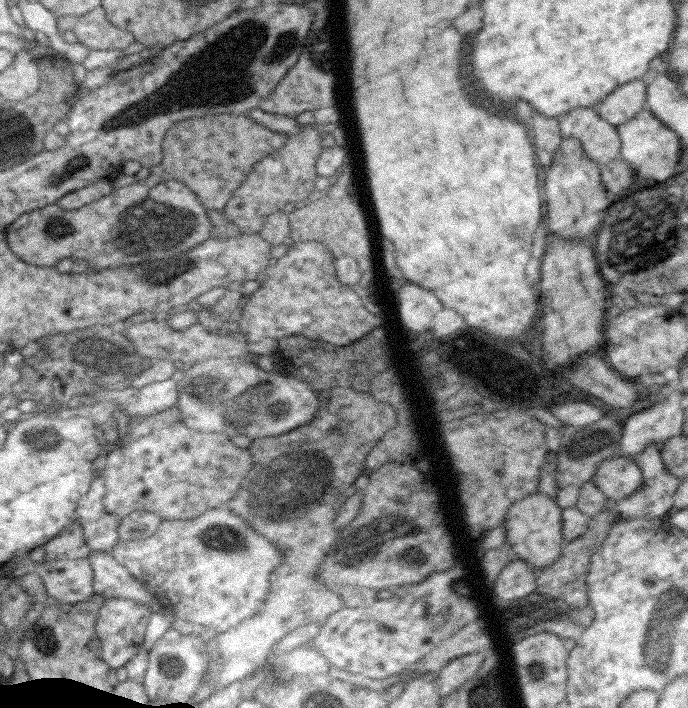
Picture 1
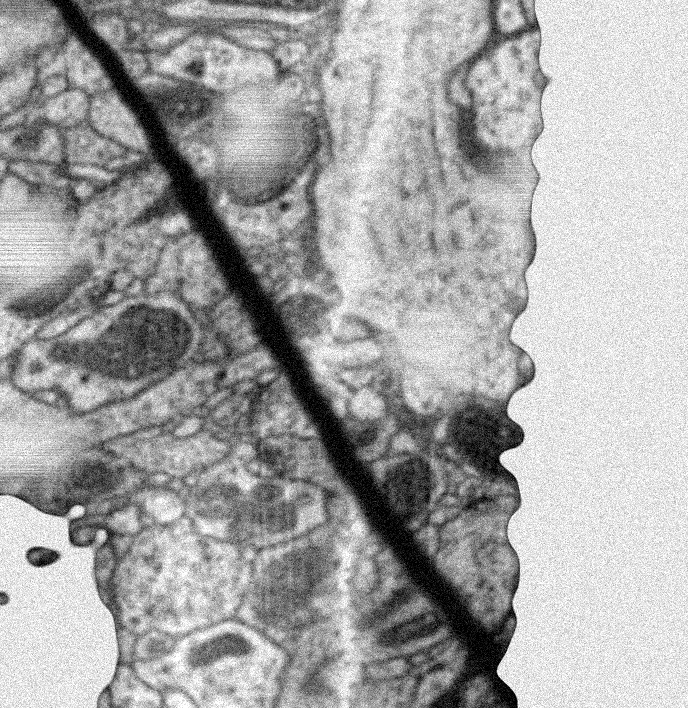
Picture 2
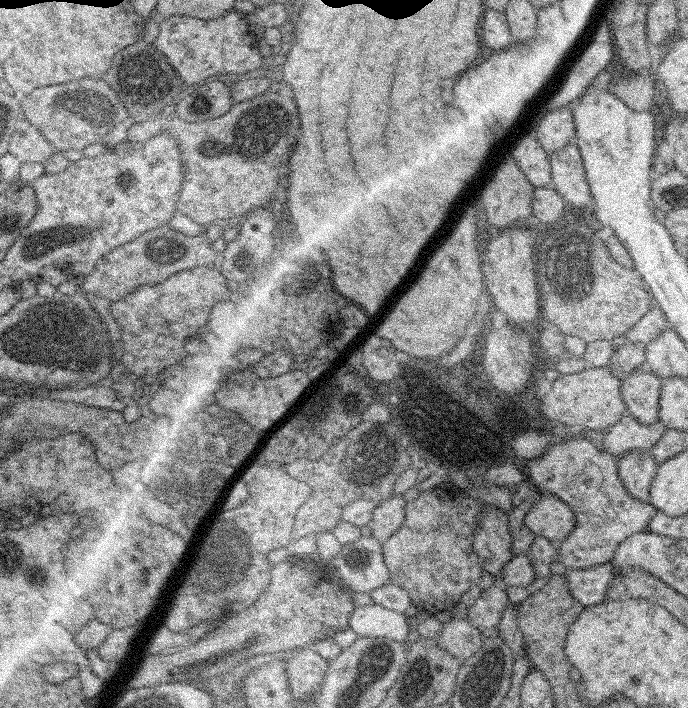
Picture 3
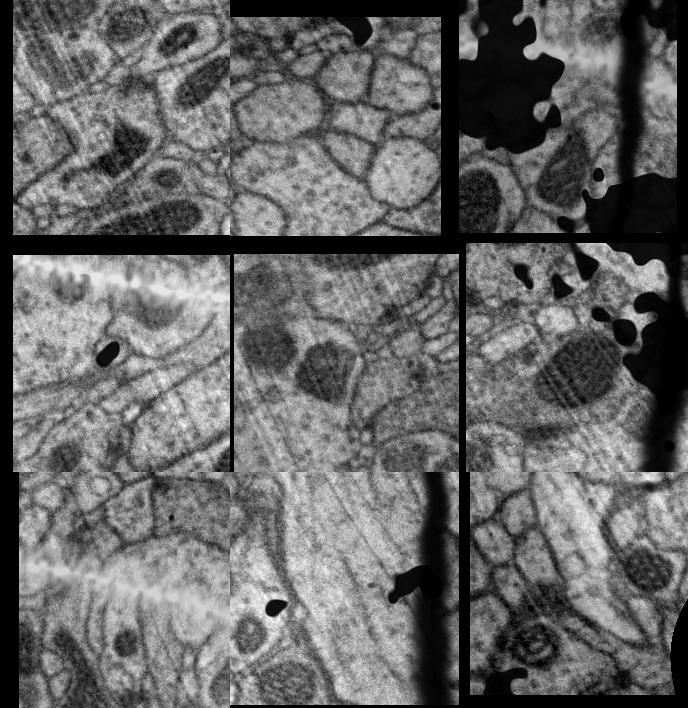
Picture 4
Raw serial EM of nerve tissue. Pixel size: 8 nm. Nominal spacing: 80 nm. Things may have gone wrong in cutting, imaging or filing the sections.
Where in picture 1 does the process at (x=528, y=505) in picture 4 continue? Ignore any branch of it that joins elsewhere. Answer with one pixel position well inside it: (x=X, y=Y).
(x=624, y=101)

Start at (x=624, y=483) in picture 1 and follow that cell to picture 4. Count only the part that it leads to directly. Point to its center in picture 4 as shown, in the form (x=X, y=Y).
(x=260, y=222)

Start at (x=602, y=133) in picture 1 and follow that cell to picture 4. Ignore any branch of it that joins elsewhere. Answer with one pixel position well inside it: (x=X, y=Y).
(x=494, y=542)

